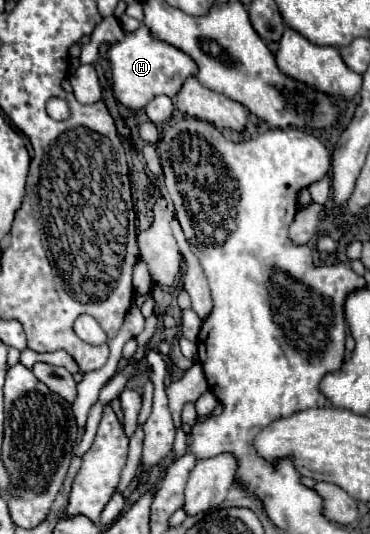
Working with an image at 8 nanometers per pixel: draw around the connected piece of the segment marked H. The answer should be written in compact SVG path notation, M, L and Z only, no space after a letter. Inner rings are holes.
M145 24L137 32L125 34L123 42L111 44L107 56L113 72L115 98L121 104L125 104L131 112L145 108L147 102L151 102L159 94L173 98L187 78L197 76L195 60L191 60L191 56L187 56L183 50L159 38L153 38L153 34Z

